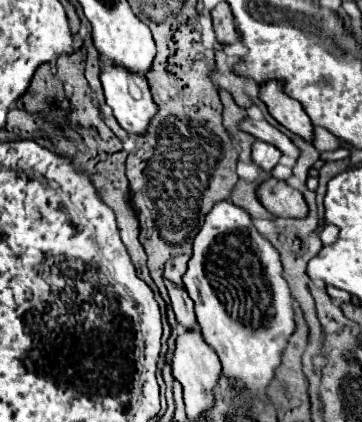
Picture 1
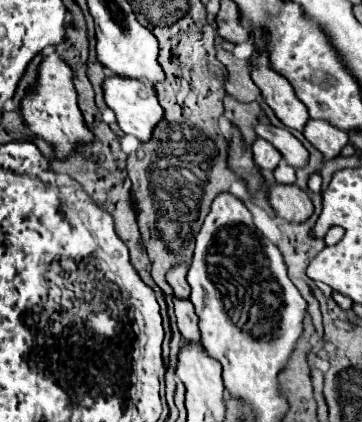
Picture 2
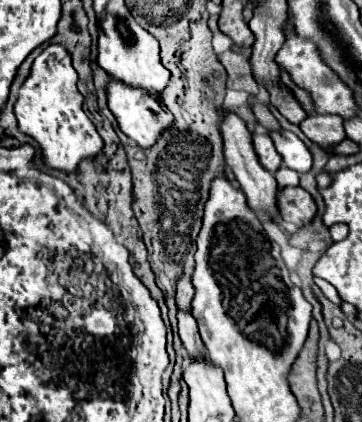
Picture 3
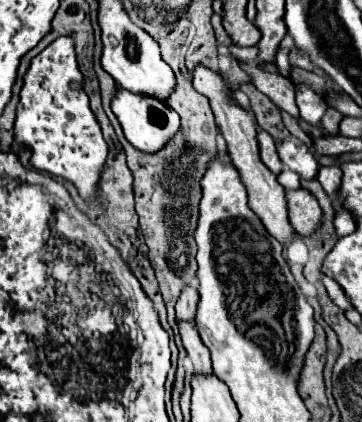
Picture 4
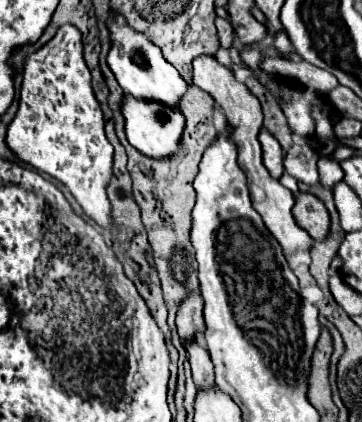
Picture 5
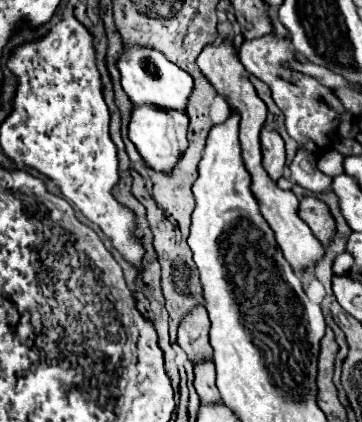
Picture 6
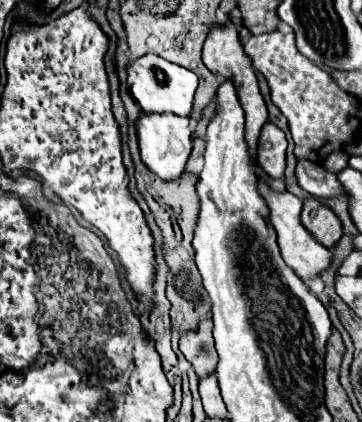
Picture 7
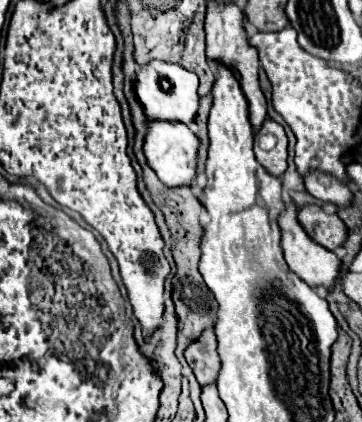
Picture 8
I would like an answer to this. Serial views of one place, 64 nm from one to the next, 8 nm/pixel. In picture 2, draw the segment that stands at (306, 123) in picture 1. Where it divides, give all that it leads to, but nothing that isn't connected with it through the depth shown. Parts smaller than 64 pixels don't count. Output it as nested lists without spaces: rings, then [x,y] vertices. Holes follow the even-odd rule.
[[[258,52],[252,58],[252,80],[260,88],[260,94],[264,96],[266,104],[274,110],[278,120],[284,126],[302,132],[306,122],[310,120],[308,110],[292,92],[290,82],[284,76],[270,70],[266,52]]]

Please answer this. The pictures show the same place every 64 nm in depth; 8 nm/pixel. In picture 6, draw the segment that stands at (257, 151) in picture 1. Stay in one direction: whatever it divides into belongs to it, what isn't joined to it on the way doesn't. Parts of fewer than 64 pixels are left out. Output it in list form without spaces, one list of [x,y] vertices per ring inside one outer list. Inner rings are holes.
[[[264,128],[260,132],[262,144],[262,166],[272,180],[278,180],[284,172],[284,140],[276,130]]]

